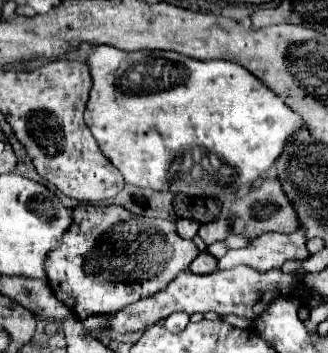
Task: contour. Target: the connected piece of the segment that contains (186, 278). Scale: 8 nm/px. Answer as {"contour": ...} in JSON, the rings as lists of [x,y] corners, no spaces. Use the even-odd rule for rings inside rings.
{"contour":[[[238,266],[232,270],[216,270],[212,274],[206,276],[198,276],[192,274],[190,270],[180,272],[166,290],[160,290],[148,298],[142,298],[140,302],[126,306],[124,310],[112,314],[110,318],[110,328],[116,332],[132,332],[132,330],[146,330],[152,324],[158,324],[160,320],[168,318],[172,312],[186,312],[186,314],[194,314],[194,312],[216,312],[216,314],[236,314],[236,316],[244,316],[244,318],[256,318],[260,316],[268,304],[278,298],[278,296],[288,296],[296,294],[296,288],[300,286],[302,278],[296,278],[292,274],[284,274],[280,268],[270,270],[270,272],[256,272],[248,266]]]}

